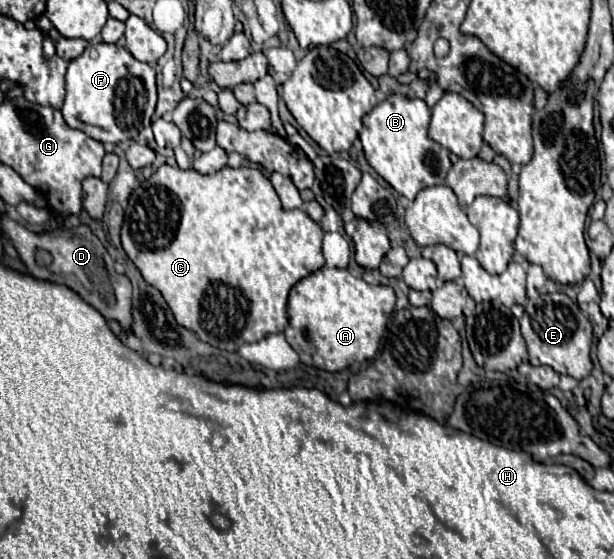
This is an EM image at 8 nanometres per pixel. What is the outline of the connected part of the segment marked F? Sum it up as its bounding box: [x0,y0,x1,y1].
[61,43,155,143]

